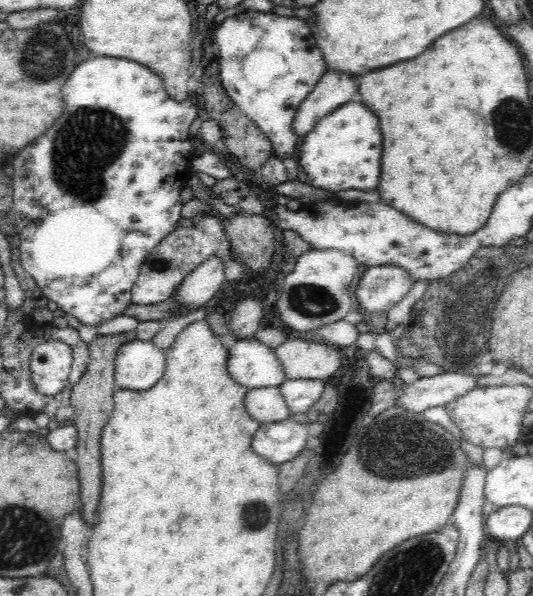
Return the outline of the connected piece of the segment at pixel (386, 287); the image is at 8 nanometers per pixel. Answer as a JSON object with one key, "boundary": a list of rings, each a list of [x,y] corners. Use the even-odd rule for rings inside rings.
{"boundary":[[[397,265],[370,266],[359,275],[355,288],[357,306],[363,316],[389,314],[413,290],[416,280]]]}

